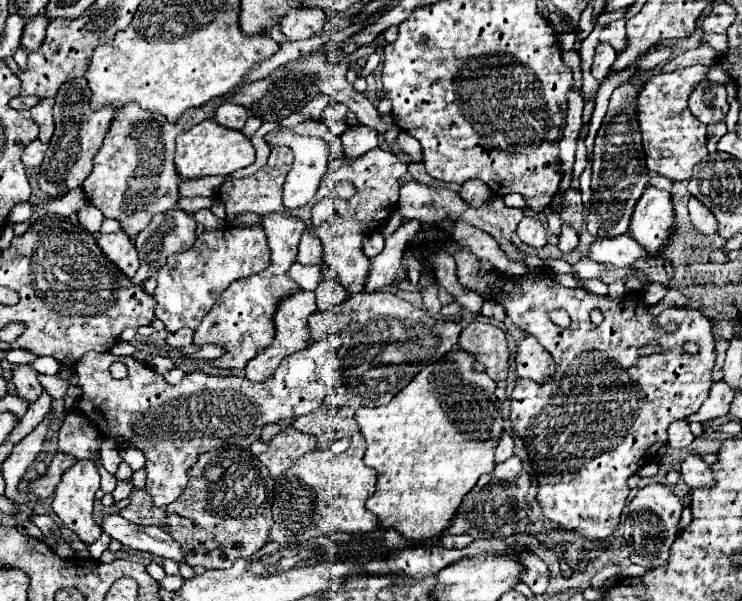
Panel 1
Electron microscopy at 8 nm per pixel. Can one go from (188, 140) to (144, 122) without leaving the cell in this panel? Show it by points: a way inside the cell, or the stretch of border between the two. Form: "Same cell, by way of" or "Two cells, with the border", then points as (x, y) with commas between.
Two cells, with the border (180, 182), (174, 162), (177, 135), (180, 135), (183, 131), (188, 131), (193, 125), (197, 125), (197, 123), (201, 123), (205, 119), (213, 118)

